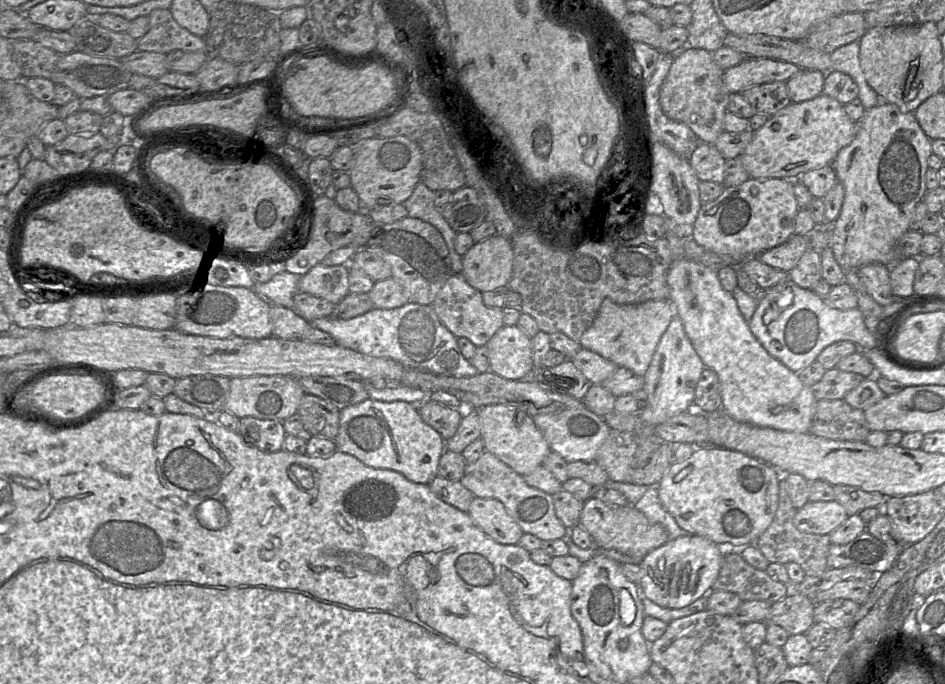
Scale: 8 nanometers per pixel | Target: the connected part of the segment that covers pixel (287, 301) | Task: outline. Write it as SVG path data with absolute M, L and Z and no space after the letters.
M278 271L269 281L256 282L253 290L270 304L294 309L293 298L299 292L299 280L299 275Z

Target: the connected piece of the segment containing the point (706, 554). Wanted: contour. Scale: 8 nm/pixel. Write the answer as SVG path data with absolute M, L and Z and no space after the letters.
M698 535L680 536L650 551L639 564L643 576L639 588L655 604L683 608L706 595L712 588L724 555L717 544Z

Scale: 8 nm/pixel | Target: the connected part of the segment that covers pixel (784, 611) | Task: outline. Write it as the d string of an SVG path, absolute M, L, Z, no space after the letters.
M789 593L770 605L766 624L779 625L790 635L805 634L814 624L814 608L807 596Z

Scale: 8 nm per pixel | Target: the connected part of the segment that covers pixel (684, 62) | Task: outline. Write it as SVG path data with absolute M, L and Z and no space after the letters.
M689 49L675 57L659 94L663 113L687 125L708 144L713 144L724 131L724 116L731 95L723 82L725 70L714 61L712 53L704 49Z

